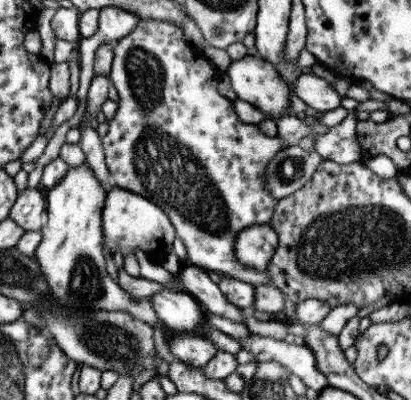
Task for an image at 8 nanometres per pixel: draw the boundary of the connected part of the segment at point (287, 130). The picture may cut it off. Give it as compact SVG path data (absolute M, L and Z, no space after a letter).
M140 19L135 24L135 27L126 35L123 36L118 42L113 45L113 57L111 60L111 69L108 74L109 82L112 88L115 88L117 92L118 100L116 102L117 109L114 117L108 122L107 132L103 138L101 138L101 148L103 151L104 162L107 171L112 175L112 180L118 188L128 189L135 195L142 196L146 200L154 203L158 208L162 209L162 212L166 214L175 230L175 235L184 243L187 250L187 264L192 264L193 266L199 267L204 271L216 272L220 276L232 277L240 282L244 281L251 284L253 287L256 285L272 285L271 278L267 276L264 270L254 270L253 268L245 268L243 264L235 259L235 251L233 244L235 243L235 236L239 234L243 228L250 227L253 224L264 224L267 223L272 216L272 211L275 208L275 198L269 195L269 190L265 187L265 182L263 182L264 169L266 163L274 154L279 150L288 148L289 146L294 146L300 144L300 140L304 138L310 138L312 140L312 146L314 150L318 153L322 160L330 160L336 164L348 164L352 162L360 162L362 159L362 154L360 152L360 147L358 146L356 140L356 122L355 114L357 111L375 111L375 110L387 110L386 104L374 99L367 99L363 102L359 102L354 110L349 110L348 114L341 120L340 124L328 128L327 132L322 135L317 135L312 130L312 121L308 119L300 120L297 117L290 117L289 115L284 115L278 119L278 130L276 135L272 138L268 137L261 128L256 125L246 125L244 122L240 122L236 116L235 110L233 109L232 101L229 101L224 96L221 96L218 91L216 91L216 84L218 81L217 70L212 66L206 65L202 60L201 55L197 50L191 46L186 39L184 39L183 31L178 28L174 23L161 20L152 19Z

